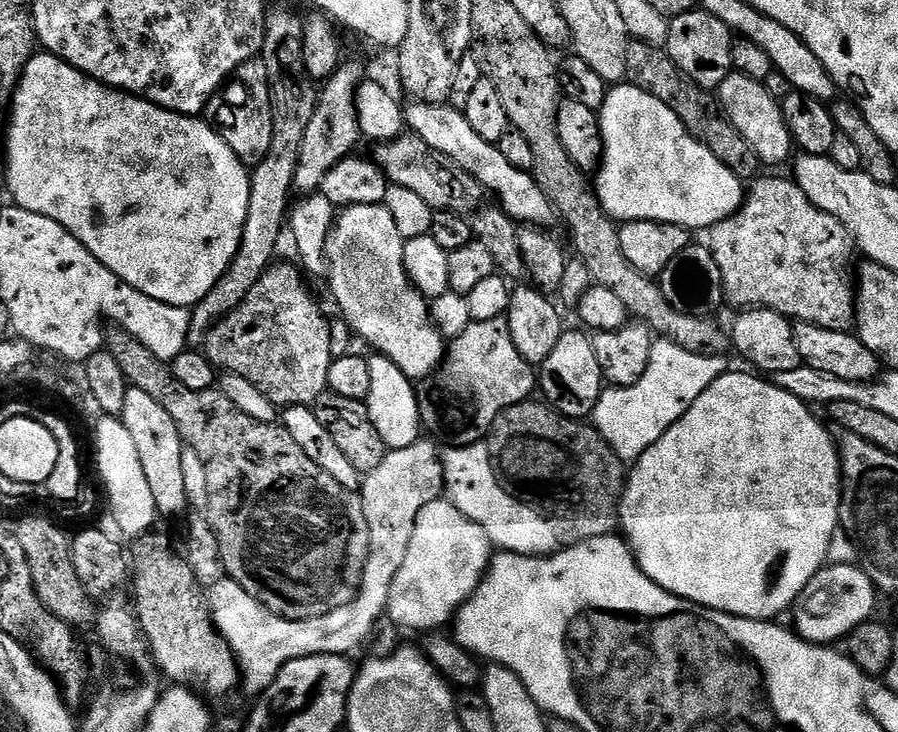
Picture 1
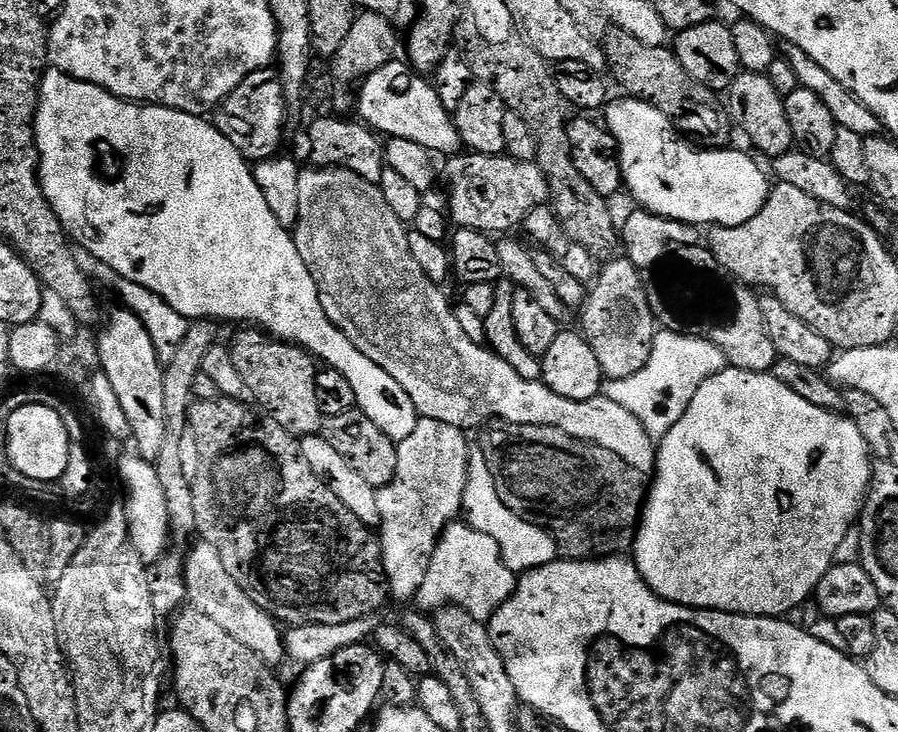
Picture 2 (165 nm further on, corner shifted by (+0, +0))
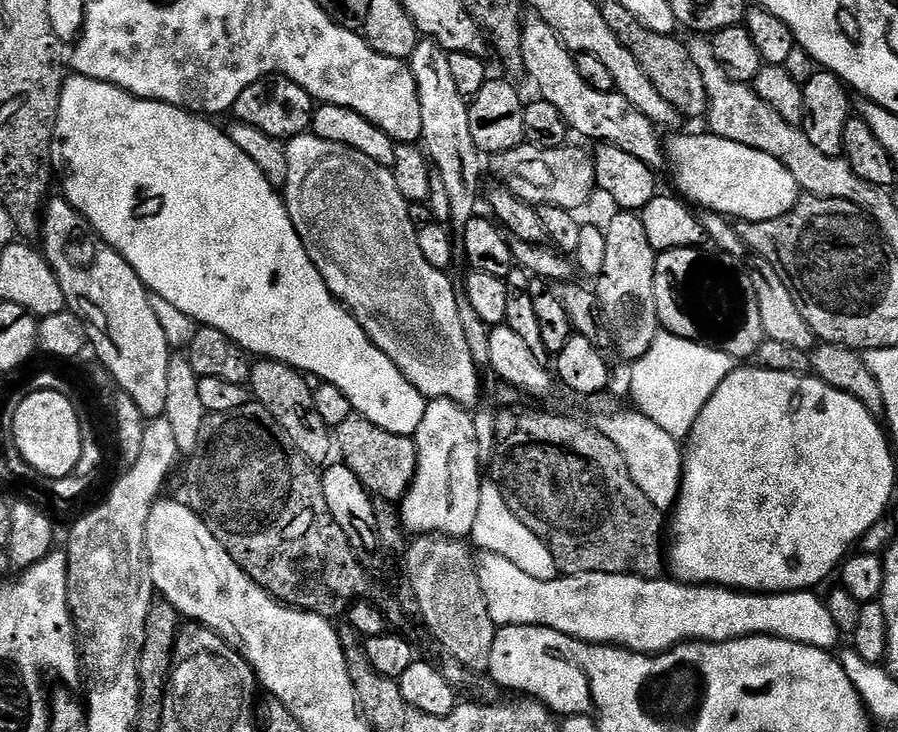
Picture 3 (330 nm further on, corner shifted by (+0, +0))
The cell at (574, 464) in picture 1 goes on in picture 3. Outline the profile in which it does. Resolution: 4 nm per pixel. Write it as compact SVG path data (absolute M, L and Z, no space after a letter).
M497 411L496 446L492 449L490 463L492 463L491 479L495 480L496 484L502 490L502 498L506 498L506 506L510 506L510 510L514 510L517 518L526 526L530 526L530 530L534 530L534 534L538 534L538 538L542 538L542 542L546 542L550 554L554 554L554 562L556 563L557 569L563 575L573 576L574 574L601 572L602 574L641 576L647 580L654 580L663 573L660 572L663 568L665 571L665 513L660 512L658 506L654 506L654 502L650 502L650 498L646 498L646 494L642 494L642 490L638 490L638 486L634 486L634 478L630 478L630 470L626 467L626 458L622 458L622 453L618 450L618 446L614 446L614 442L610 442L610 438L606 438L606 434L599 432L591 423L583 424L582 421L574 420L570 416L555 416L552 412Z

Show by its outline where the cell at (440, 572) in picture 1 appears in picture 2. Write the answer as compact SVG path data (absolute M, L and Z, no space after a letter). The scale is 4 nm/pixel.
M453 522L440 535L440 541L436 544L436 550L432 555L430 570L426 572L426 582L422 582L415 603L424 610L439 610L449 606L465 608L474 618L487 622L512 596L517 579L517 573L511 572L506 566L498 542L494 542L490 534L474 530L467 522Z

